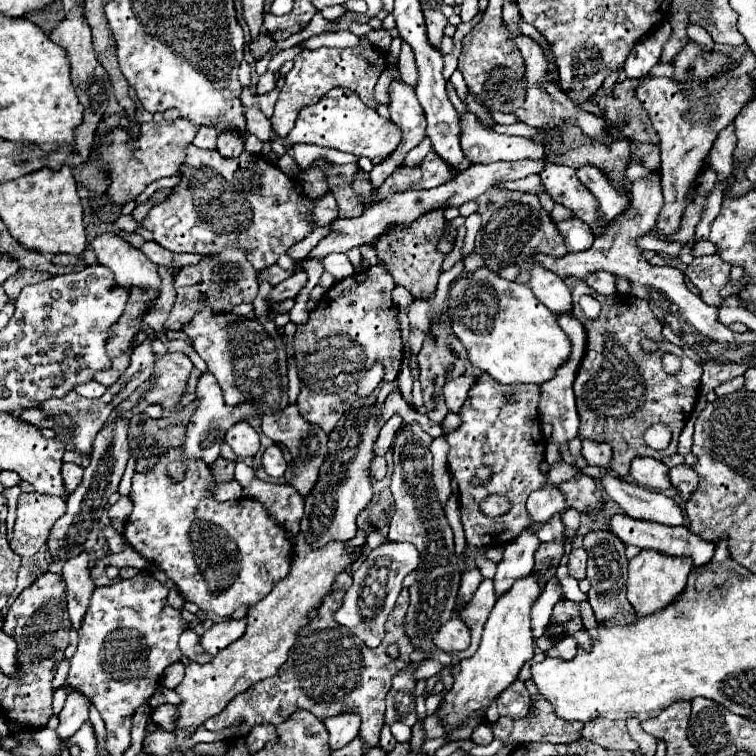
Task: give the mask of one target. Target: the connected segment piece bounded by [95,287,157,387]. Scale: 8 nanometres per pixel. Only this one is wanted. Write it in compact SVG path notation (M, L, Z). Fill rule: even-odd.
M139 287L131 289L131 299L123 313L123 319L115 327L111 327L111 343L107 343L109 359L113 361L111 371L95 373L95 381L105 387L111 387L119 375L129 367L129 359L133 353L135 335L141 331L141 319L147 313L147 305L157 297L155 291L141 291Z

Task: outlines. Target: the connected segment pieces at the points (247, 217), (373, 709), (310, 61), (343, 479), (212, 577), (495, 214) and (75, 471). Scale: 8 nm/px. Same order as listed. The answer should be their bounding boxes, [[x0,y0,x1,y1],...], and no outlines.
[[143,145,337,269],[205,573,413,751],[271,37,387,139],[301,391,442,549],[123,451,293,617],[475,187,567,271],[63,463,83,493]]

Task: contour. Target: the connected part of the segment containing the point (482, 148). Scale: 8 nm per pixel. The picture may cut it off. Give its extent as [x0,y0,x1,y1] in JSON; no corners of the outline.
[461,113,545,163]

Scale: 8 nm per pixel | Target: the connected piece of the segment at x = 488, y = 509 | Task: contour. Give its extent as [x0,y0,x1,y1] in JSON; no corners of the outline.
[479,495,511,519]

